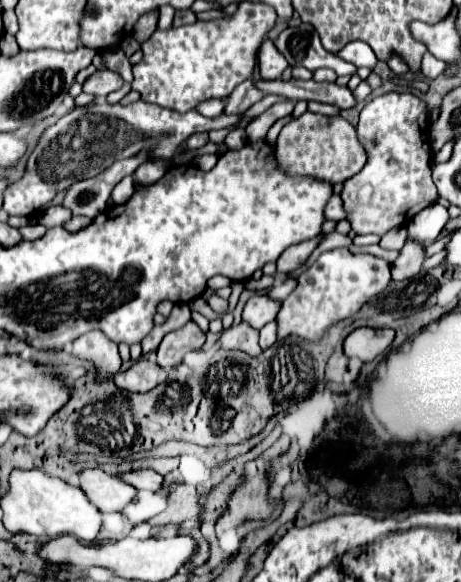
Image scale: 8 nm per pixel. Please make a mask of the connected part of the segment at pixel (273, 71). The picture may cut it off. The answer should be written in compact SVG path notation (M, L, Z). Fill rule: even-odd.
M271 39L263 41L263 45L259 47L257 59L259 59L259 71L261 71L263 79L277 79L277 77L281 77L281 73L289 65L285 61L285 57L277 51L277 47L273 45Z

